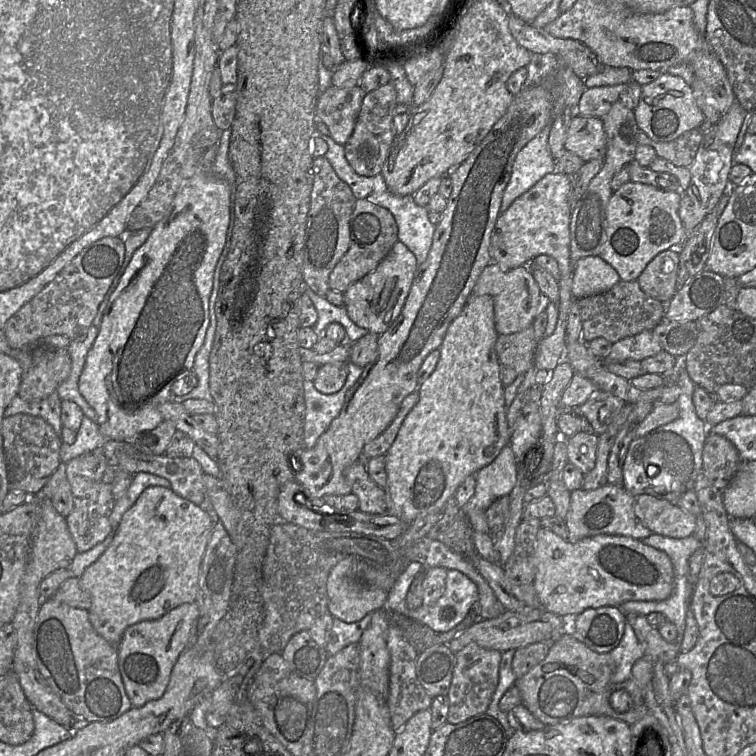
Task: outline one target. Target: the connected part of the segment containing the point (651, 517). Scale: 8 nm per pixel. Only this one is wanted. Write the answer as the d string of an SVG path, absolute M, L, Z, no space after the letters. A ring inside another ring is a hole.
M642 494L635 497L635 505L644 525L655 534L685 538L695 533L697 527L695 517L677 504Z

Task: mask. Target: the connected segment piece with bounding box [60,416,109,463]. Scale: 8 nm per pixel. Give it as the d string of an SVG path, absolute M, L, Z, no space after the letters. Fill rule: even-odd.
M84 416L76 432L75 442L72 445L62 442L60 446L61 462L68 463L75 457L96 450L108 441L109 439L100 432L97 423Z

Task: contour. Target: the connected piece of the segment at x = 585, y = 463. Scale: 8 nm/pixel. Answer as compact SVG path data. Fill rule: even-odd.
M583 431L563 439L566 441L568 463L576 466L584 475L588 474L595 466L599 436L592 431Z

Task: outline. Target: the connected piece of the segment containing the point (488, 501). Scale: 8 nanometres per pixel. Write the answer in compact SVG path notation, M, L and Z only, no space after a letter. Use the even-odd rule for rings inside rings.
M507 444L493 462L475 473L473 496L460 508L468 515L473 510L486 510L496 499L509 495L517 481L518 464L513 449Z

